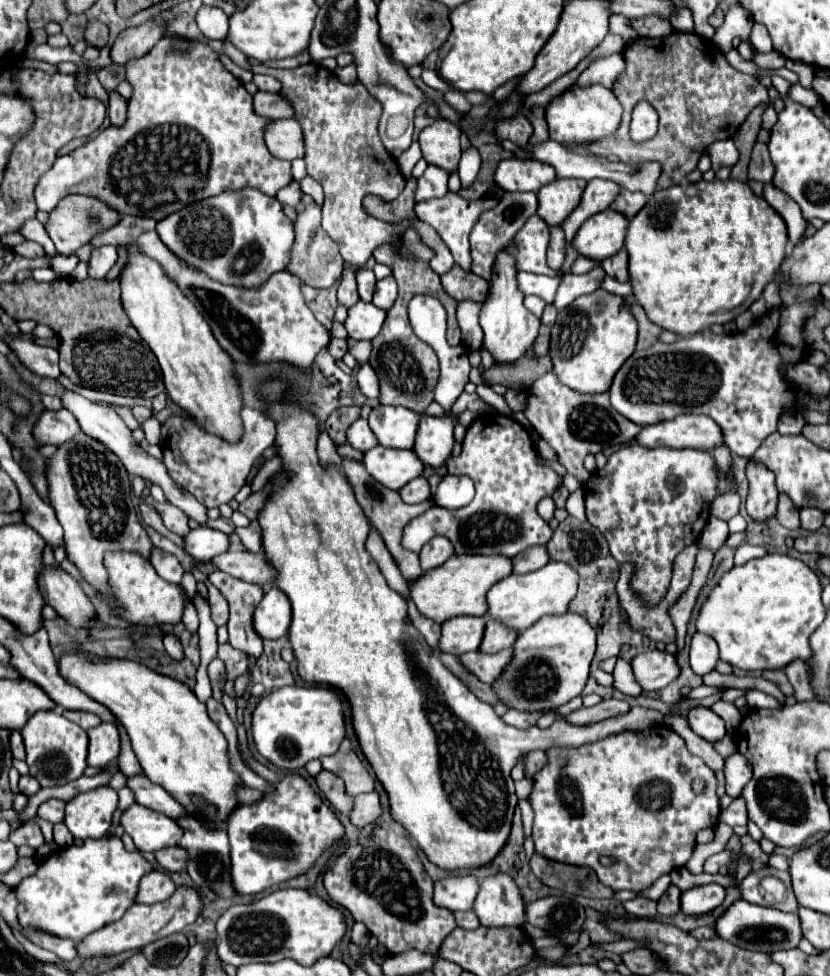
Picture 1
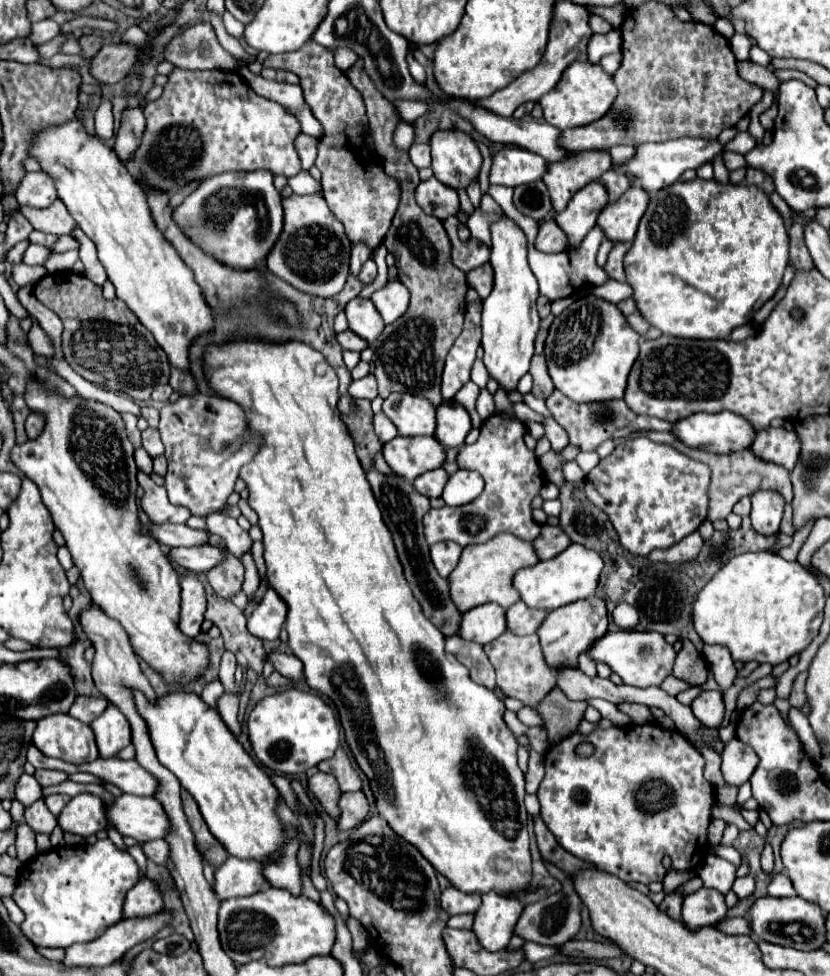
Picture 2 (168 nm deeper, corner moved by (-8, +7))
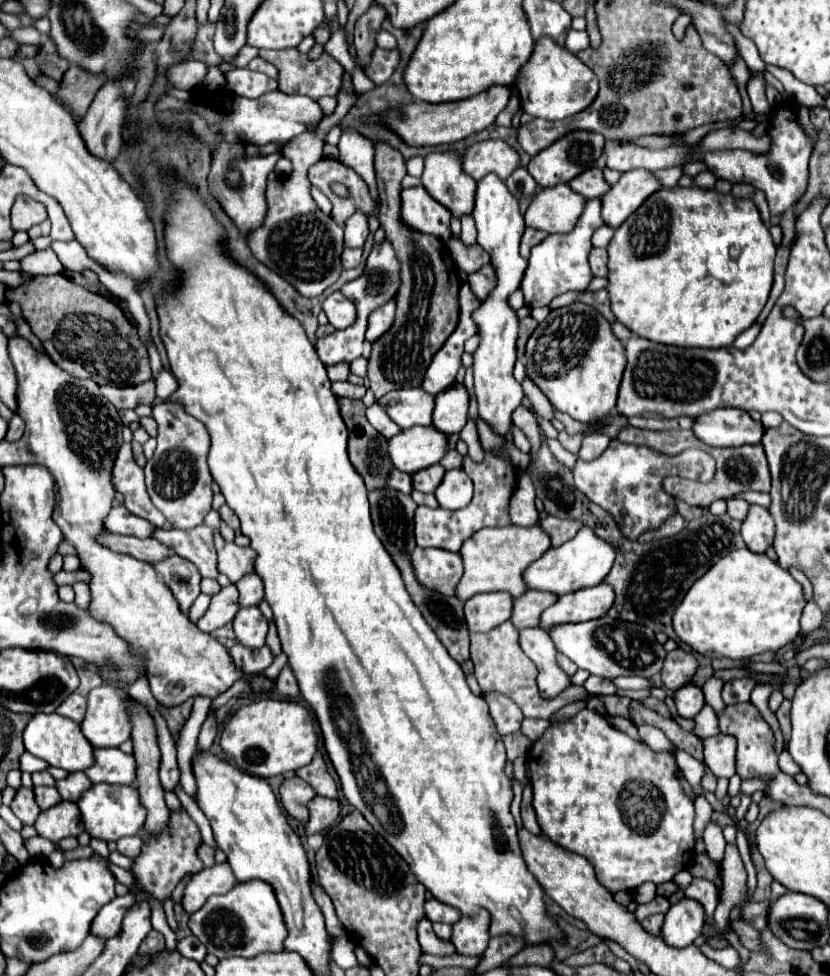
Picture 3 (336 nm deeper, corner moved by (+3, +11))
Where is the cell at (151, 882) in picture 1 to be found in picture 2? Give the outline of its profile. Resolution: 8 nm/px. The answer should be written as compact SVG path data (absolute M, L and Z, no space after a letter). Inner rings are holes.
M145 878L127 892L123 918L147 918L157 914L161 906L163 906L163 900L157 886L149 878Z

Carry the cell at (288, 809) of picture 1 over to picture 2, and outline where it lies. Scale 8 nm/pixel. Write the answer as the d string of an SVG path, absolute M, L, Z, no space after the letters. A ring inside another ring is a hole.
M229 856L215 870L213 892L219 900L253 896L265 888L269 888L269 884L263 878L263 864L255 860L235 860L235 856Z

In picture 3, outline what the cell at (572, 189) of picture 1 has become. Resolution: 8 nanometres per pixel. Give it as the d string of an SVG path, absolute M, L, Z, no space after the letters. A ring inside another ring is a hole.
M570 132L566 138L560 138L560 142L556 140L552 146L548 146L540 154L536 154L526 168L542 188L554 188L556 184L570 182L584 170L594 168L596 160L600 158L600 154L604 150L604 142L606 142L604 136L594 134L594 132Z

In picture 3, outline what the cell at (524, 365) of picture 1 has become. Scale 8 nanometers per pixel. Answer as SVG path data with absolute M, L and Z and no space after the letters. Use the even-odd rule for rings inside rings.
M526 376L524 378L524 382L522 382L522 388L524 388L524 394L530 398L530 402L532 402L532 406L534 406L534 410L544 418L544 420L552 420L554 418L554 410L552 410L552 404L550 404L550 400L546 398L546 394Z

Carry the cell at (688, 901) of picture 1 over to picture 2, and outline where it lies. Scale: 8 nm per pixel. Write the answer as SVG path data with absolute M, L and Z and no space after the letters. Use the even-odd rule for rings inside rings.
M701 888L683 900L683 914L681 920L687 928L697 930L705 926L715 926L727 914L725 896L717 890Z

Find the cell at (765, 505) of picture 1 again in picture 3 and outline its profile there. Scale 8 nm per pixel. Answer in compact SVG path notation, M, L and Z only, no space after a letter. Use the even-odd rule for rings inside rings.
M750 504L748 516L742 522L742 538L752 552L764 552L774 540L774 520L762 506Z

